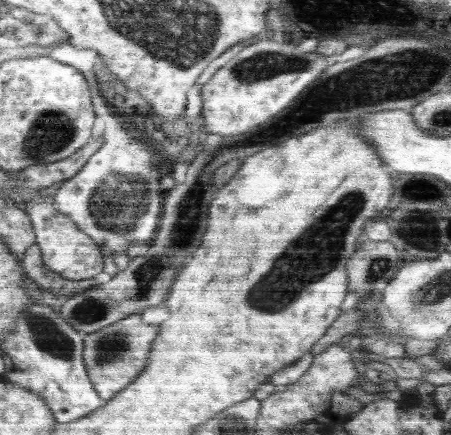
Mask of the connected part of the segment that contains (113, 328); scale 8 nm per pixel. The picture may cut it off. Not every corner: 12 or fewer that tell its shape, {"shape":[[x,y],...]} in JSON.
{"shape":[[135,314],[85,335],[87,376],[113,399],[143,374],[160,324]]}

